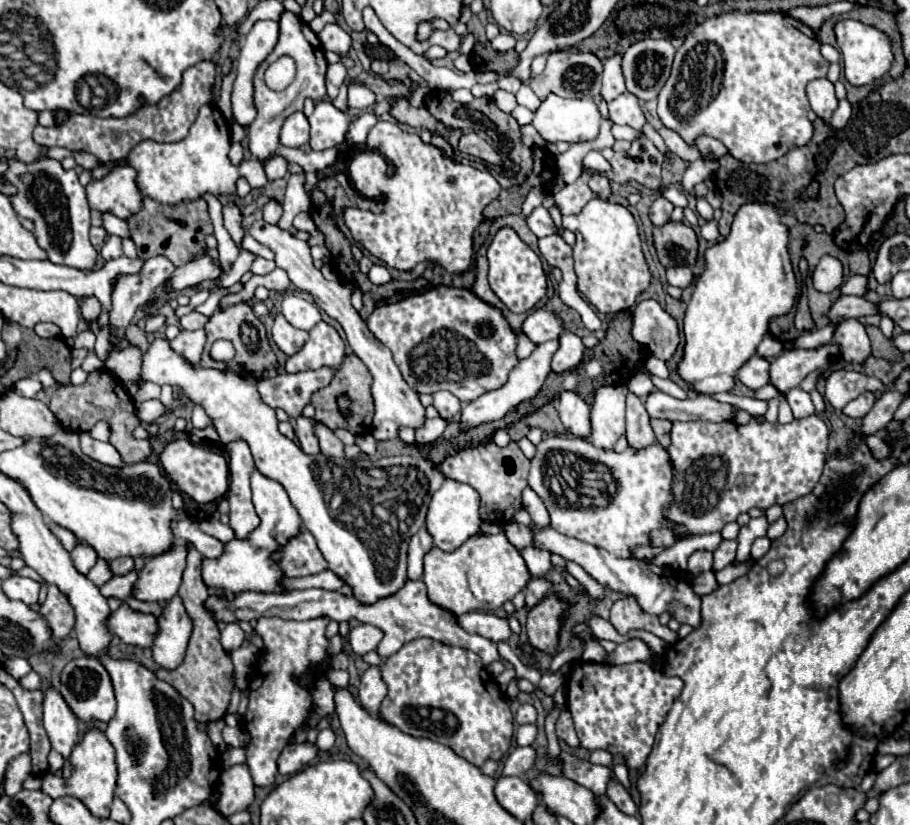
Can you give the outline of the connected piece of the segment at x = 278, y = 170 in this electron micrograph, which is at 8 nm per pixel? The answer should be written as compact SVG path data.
M274 156L268 164L266 164L266 176L268 180L278 180L286 174L288 170L288 160L282 158L282 156Z

